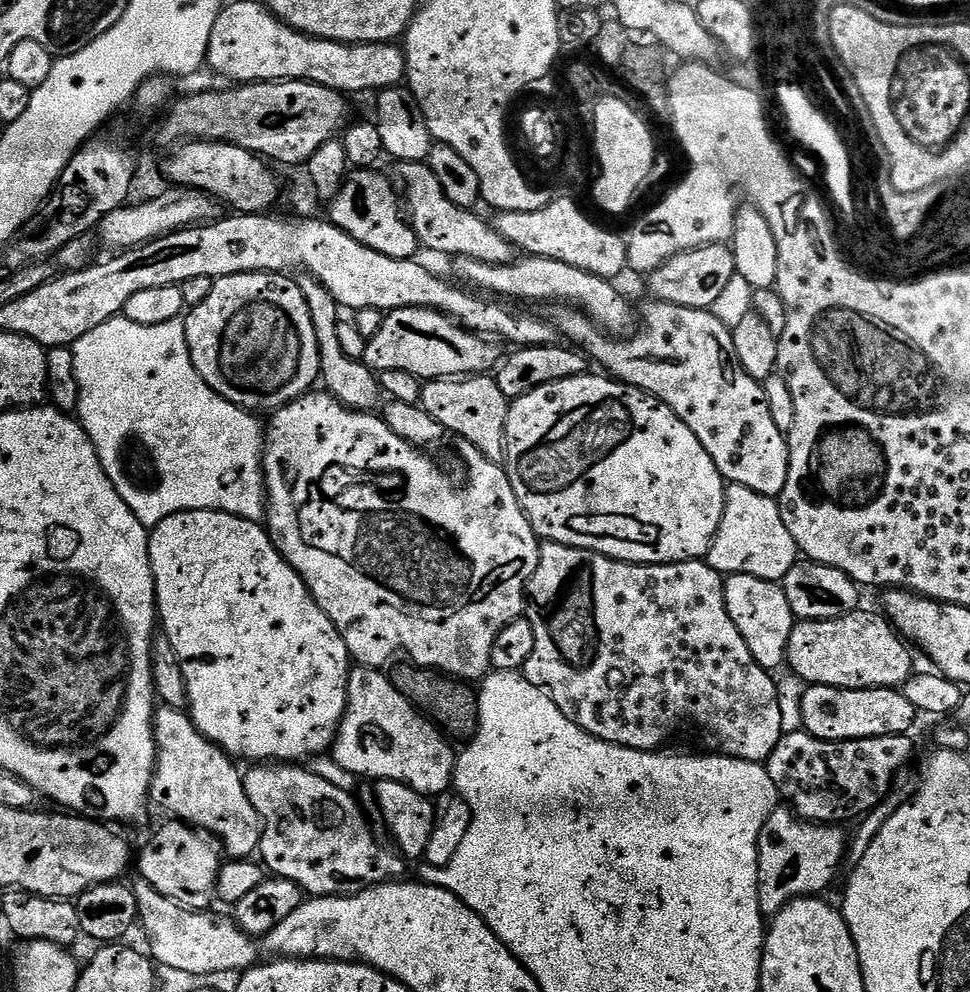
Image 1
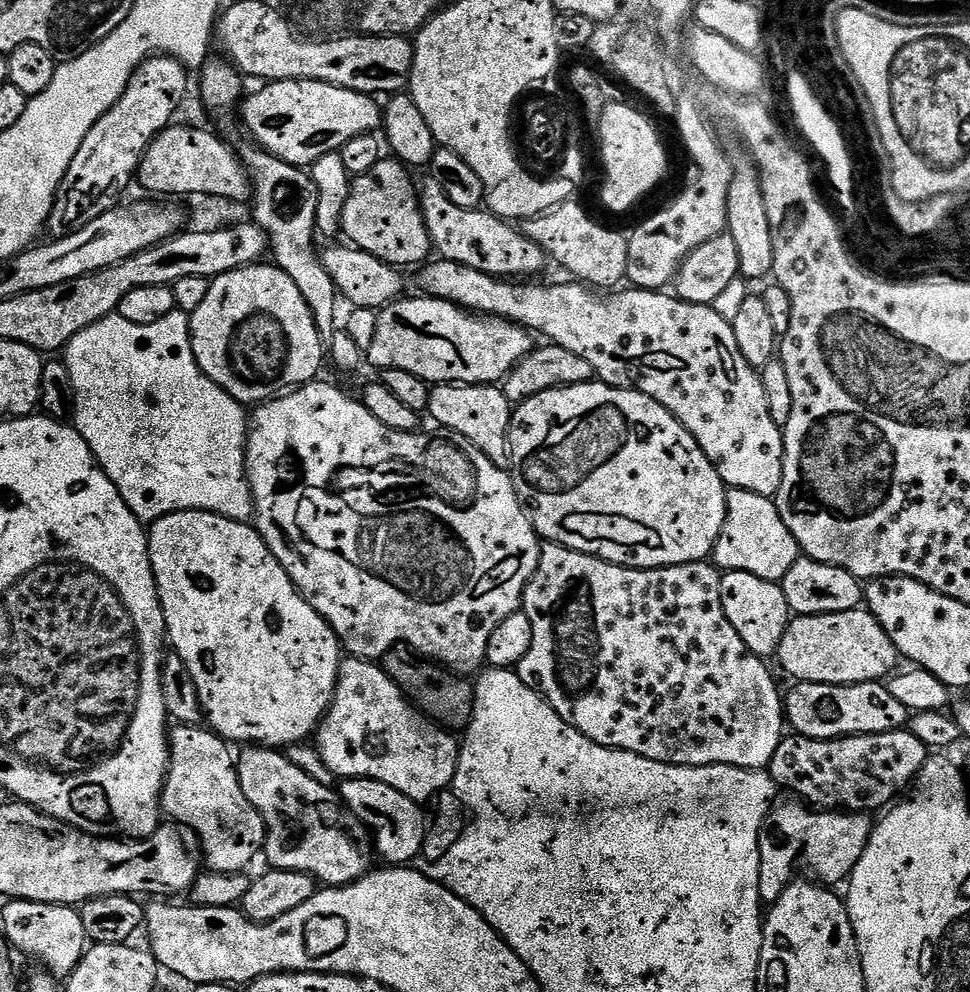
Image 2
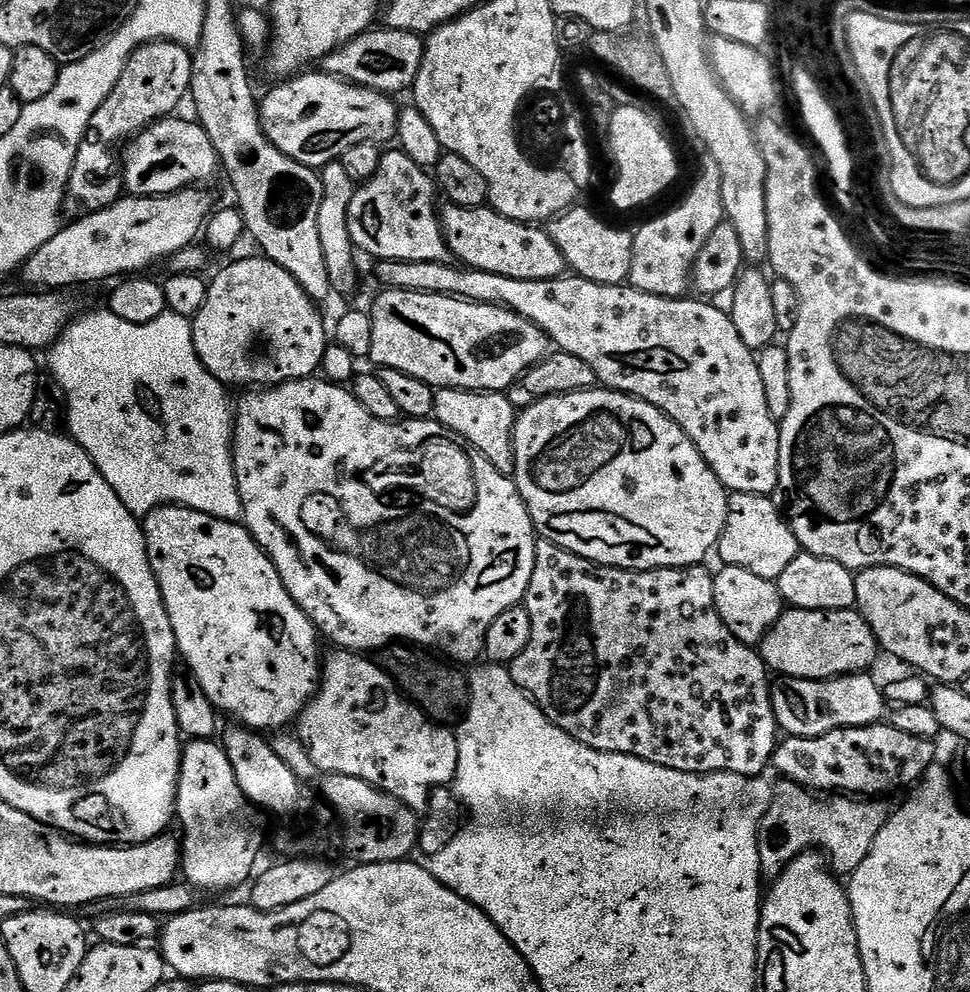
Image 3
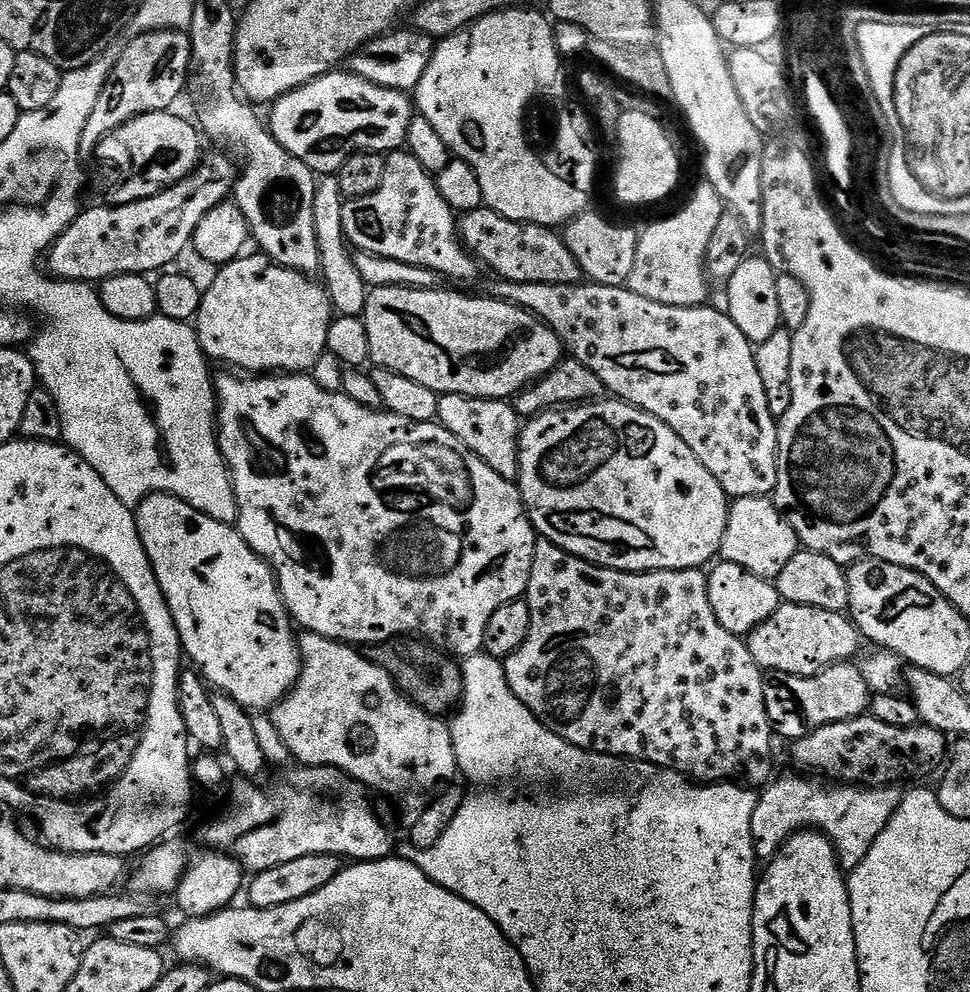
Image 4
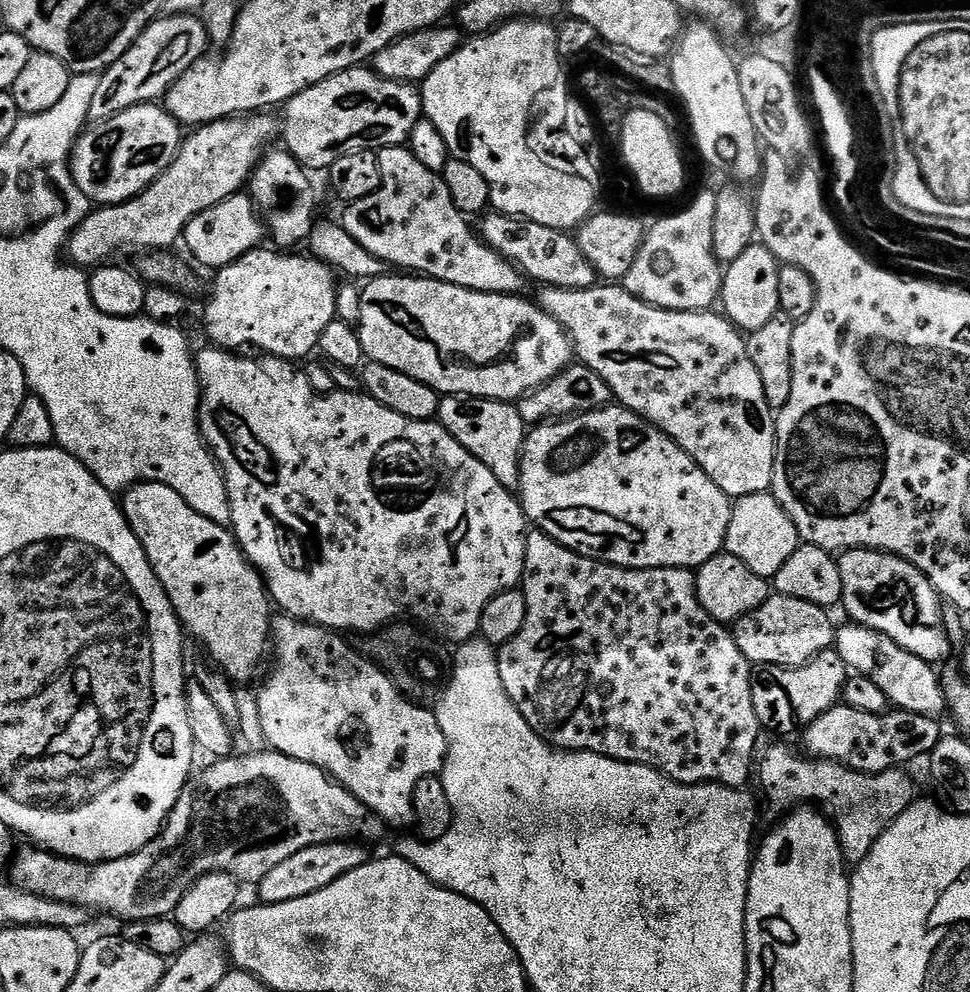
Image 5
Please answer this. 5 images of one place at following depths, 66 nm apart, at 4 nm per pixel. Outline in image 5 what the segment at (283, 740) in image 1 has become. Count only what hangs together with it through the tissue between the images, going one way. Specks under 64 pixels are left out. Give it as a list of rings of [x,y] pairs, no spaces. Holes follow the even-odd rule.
[[[150,482],[149,484],[134,484],[127,489],[122,496],[122,507],[124,510],[124,517],[126,522],[130,522],[130,526],[134,530],[134,534],[138,538],[138,542],[142,542],[142,550],[146,550],[146,558],[150,558],[150,566],[154,570],[154,574],[162,582],[162,586],[166,590],[166,594],[170,598],[170,602],[176,608],[176,617],[179,618],[180,623],[183,624],[185,633],[189,637],[192,636],[201,644],[202,647],[208,651],[208,656],[213,665],[219,671],[223,672],[229,680],[235,682],[237,685],[244,686],[256,676],[256,671],[260,668],[260,663],[264,660],[264,655],[269,655],[270,641],[272,638],[272,621],[274,619],[274,604],[270,599],[267,587],[264,582],[264,577],[257,572],[252,563],[249,562],[248,557],[236,543],[235,536],[225,525],[218,522],[210,522],[210,518],[206,518],[202,514],[198,514],[198,510],[194,510],[182,498],[182,494],[174,494],[174,490],[170,486],[162,486],[158,482]]]

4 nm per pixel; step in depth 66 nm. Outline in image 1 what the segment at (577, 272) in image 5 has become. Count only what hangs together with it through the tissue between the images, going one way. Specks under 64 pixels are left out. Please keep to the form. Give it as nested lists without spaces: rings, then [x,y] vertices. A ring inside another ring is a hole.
[[[397,163],[395,179],[402,183],[408,184],[408,196],[412,199],[412,216],[410,212],[410,220],[416,230],[416,237],[420,239],[421,245],[425,249],[429,248],[432,252],[441,252],[442,255],[448,256],[452,252],[452,248],[457,248],[459,254],[466,260],[477,260],[483,264],[511,264],[517,259],[518,250],[510,242],[506,242],[506,238],[502,238],[502,234],[498,234],[495,227],[484,225],[484,220],[472,210],[457,210],[452,207],[450,201],[444,196],[442,186],[438,186],[436,179],[432,177],[431,170],[428,169],[427,163],[405,164]]]

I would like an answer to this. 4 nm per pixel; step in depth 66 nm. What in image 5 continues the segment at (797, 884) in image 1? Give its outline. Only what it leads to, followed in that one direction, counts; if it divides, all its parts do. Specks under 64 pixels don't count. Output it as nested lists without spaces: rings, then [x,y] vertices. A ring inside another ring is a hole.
[[[776,742],[773,748],[763,749],[758,760],[758,780],[768,795],[768,808],[772,812],[787,814],[801,806],[815,806],[824,816],[830,818],[832,827],[836,829],[836,837],[840,848],[844,851],[845,861],[855,866],[863,862],[866,854],[878,842],[878,838],[895,822],[902,813],[918,799],[916,784],[907,776],[907,771],[892,768],[888,772],[856,772],[832,760],[818,760],[787,748],[787,743]]]

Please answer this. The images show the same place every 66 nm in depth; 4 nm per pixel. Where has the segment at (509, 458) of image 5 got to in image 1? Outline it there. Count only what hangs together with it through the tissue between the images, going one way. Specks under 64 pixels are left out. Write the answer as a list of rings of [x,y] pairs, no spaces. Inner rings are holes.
[[[491,375],[470,376],[467,378],[449,378],[447,380],[430,380],[425,383],[422,398],[419,400],[421,408],[434,418],[445,430],[445,433],[456,435],[456,438],[470,442],[487,460],[503,465],[506,460],[508,439],[506,438],[506,422],[508,421],[508,406],[510,401],[498,390],[495,379]]]

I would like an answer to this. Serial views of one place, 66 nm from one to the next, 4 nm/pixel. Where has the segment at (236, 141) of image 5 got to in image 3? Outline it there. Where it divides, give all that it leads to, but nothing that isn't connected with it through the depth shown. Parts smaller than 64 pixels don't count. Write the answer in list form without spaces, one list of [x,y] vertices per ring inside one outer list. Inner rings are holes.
[[[200,186],[183,188],[180,192],[171,192],[165,196],[130,196],[125,195],[115,200],[106,210],[98,210],[81,215],[65,223],[46,246],[34,250],[22,269],[24,280],[33,284],[36,290],[68,290],[71,284],[96,284],[99,280],[112,280],[140,274],[143,268],[163,261],[183,248],[191,248],[197,243],[196,235],[203,233],[206,221],[214,211],[214,203]]]

